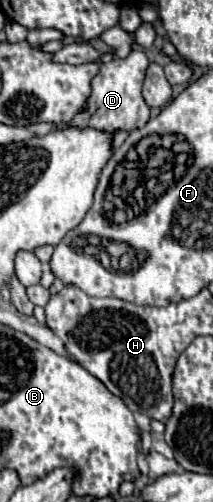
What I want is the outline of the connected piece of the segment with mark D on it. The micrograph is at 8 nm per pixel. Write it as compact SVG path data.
M132 51L126 59L114 59L110 63L104 63L100 73L92 79L92 95L86 107L74 117L70 125L96 127L110 133L144 127L150 119L150 107L142 97L142 81L144 81L146 67L148 67L148 57L144 55L144 51Z

